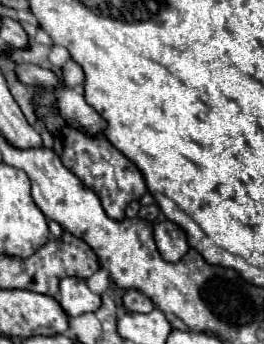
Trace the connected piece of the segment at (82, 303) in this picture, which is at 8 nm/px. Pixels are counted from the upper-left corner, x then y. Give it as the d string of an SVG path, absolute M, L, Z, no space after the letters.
M65 277L61 281L59 303L67 311L69 317L77 317L87 311L97 311L101 305L101 297L89 291L83 279L79 277Z

